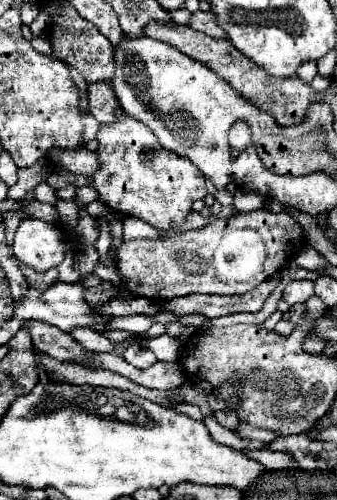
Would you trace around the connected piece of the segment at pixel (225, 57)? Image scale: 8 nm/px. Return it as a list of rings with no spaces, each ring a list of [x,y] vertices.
[[[153,23],[153,27],[143,29],[145,37],[153,37],[157,41],[169,43],[177,47],[181,53],[205,63],[213,73],[217,73],[221,79],[225,79],[239,95],[243,95],[247,101],[255,103],[261,111],[269,113],[281,127],[289,125],[301,125],[305,119],[305,113],[301,113],[301,79],[299,77],[289,77],[289,79],[275,79],[267,75],[261,67],[257,67],[249,57],[241,55],[227,39],[213,39],[205,33],[199,33],[191,27],[183,27],[177,23]]]

